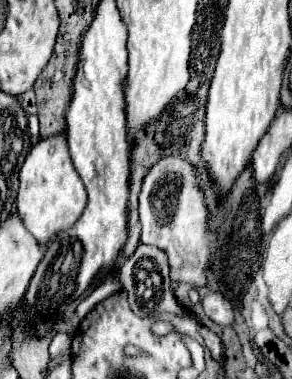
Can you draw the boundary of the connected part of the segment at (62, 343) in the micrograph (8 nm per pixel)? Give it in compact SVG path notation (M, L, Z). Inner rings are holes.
M58 332L58 334L52 338L52 344L50 344L50 350L52 350L50 356L54 358L54 356L66 352L68 348L70 348L70 336L64 334L64 332Z

